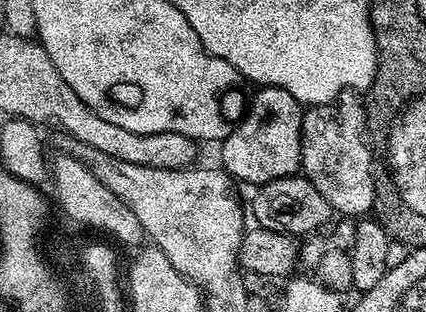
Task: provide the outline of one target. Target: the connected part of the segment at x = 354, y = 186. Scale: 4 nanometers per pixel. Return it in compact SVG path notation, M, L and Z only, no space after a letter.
M343 96L322 106L307 106L303 112L300 169L317 188L332 211L359 218L372 211L377 184L371 172L371 154L363 142L365 106L355 96Z

